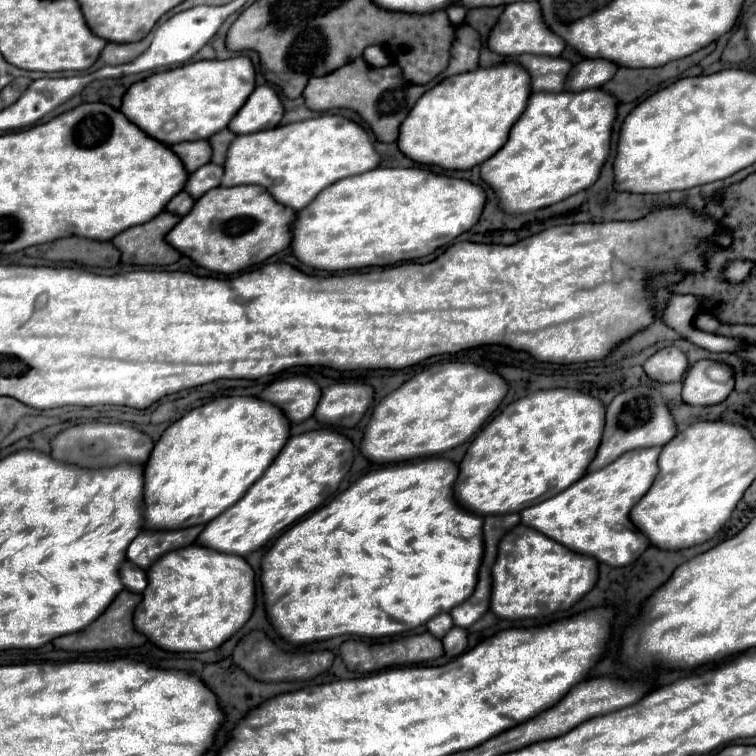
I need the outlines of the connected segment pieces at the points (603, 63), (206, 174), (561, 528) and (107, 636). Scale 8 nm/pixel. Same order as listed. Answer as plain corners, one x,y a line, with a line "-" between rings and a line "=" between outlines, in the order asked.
584,58
568,74
566,90
580,92
580,90
588,90
588,88
600,88
616,74
616,70
618,70
618,66
610,60
586,60
=
204,164
202,168
198,168
198,172
190,174
188,182
186,182
186,192
194,198
200,198
202,194
206,194
210,188
220,186
220,180
224,176
224,168
218,164
=
658,446
622,454
602,470
586,474
564,492
546,500
546,536
574,552
594,556
608,566
632,564
648,546
648,538
630,520
630,510
650,490
658,476
=
122,590
114,602
106,608
104,618
100,616
98,620
94,620
88,628
84,628
78,634
70,634
70,636
62,636
54,640
56,648
64,648
64,650
74,650
74,652
88,652
88,650
110,650
110,648
136,648
142,646
146,642
146,636
140,634
134,628
134,610
140,604
142,594
130,594
126,590

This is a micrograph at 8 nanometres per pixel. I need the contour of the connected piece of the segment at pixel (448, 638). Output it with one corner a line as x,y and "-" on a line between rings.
454,626
444,638
442,638
442,644
444,644
444,650
448,656
460,656
464,650
466,650
466,644
468,644
468,632
464,628
458,628

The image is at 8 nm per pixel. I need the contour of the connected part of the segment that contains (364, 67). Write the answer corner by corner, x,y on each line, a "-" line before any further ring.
362,56
352,60
350,64
320,76
312,78
304,90
304,98
310,110
332,110
332,108
352,108
356,110
372,128
380,142
398,140
398,130
410,108
416,100
430,88
434,88
434,80
428,84
412,84
404,80
402,70
396,64
388,64
384,68
372,68

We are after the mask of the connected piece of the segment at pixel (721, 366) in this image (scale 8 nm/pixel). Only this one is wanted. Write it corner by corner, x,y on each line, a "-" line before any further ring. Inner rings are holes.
700,360
684,376
682,398
692,406
710,406
726,400
734,390
734,370
726,362

